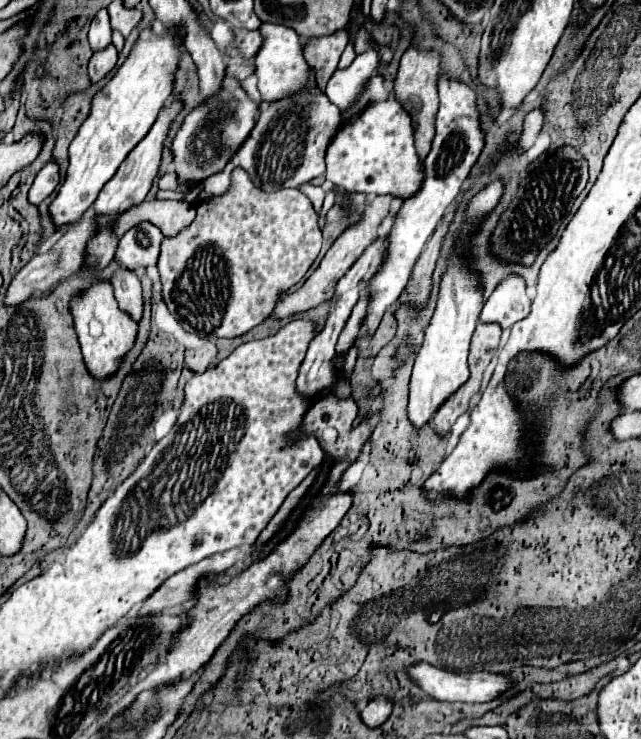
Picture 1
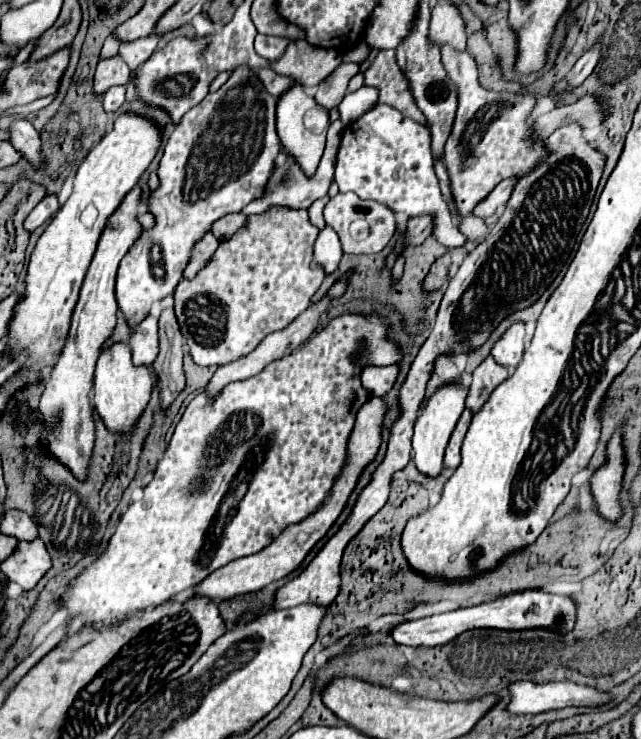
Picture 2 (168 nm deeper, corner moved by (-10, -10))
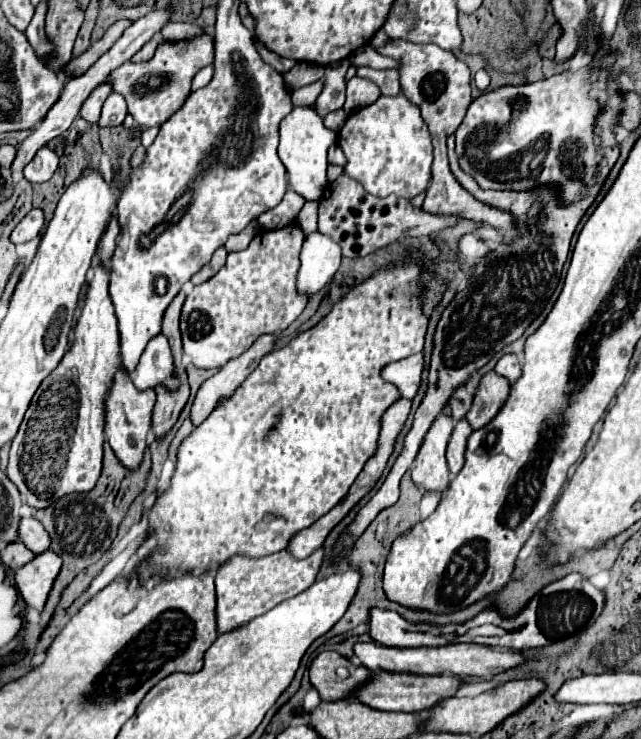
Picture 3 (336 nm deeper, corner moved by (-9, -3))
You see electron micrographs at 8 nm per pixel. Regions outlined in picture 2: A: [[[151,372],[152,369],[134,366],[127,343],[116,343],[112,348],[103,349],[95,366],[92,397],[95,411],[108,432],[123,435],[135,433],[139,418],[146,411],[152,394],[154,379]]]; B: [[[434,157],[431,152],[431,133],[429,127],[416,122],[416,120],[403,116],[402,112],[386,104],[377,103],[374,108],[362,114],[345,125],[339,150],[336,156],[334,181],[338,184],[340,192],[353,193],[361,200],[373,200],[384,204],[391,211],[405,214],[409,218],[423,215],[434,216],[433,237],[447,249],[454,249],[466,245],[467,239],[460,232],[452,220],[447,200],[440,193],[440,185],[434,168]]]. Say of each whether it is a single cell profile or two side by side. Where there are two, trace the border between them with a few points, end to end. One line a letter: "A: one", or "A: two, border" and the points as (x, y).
A: one
B: one

